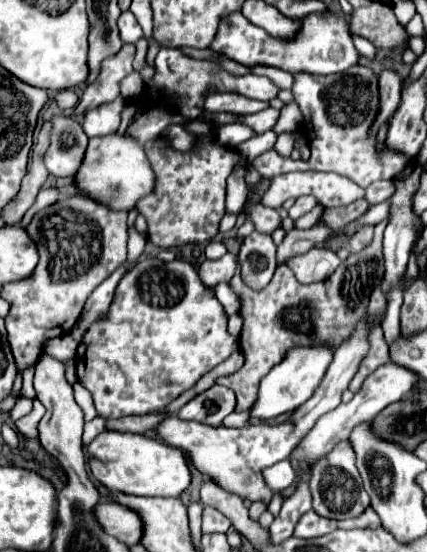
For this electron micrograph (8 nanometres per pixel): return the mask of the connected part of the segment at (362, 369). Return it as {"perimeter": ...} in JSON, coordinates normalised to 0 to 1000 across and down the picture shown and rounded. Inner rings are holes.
{"perimeter":[[[869,589],[864,592],[869,600],[864,600],[864,636],[859,636],[859,643],[855,643],[855,650],[845,654],[845,661],[841,661],[841,668],[836,668],[836,676],[831,676],[831,683],[822,687],[822,694],[817,694],[817,705],[831,712],[831,708],[841,708],[841,697],[850,694],[850,687],[869,676],[869,672],[878,672],[888,661],[897,661],[897,658],[906,658],[911,654],[911,629],[906,629],[906,621],[902,621],[902,614],[897,614],[897,596],[883,589]]]}

